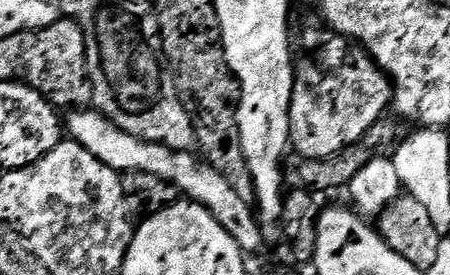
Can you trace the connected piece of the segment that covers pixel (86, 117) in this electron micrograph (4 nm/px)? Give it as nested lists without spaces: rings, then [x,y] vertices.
[[[78,108],[69,111],[66,116],[66,132],[94,158],[98,158],[106,166],[110,166],[115,172],[145,172],[146,174],[158,174],[166,182],[176,187],[177,193],[184,192],[189,201],[200,204],[211,216],[216,219],[218,226],[238,242],[241,252],[251,254],[256,252],[264,244],[265,233],[262,225],[253,209],[231,188],[230,182],[218,174],[212,165],[203,159],[197,158],[191,151],[175,152],[173,148],[167,148],[165,144],[151,144],[145,140],[134,138],[126,134],[118,126],[111,124],[101,112],[92,108]]]

